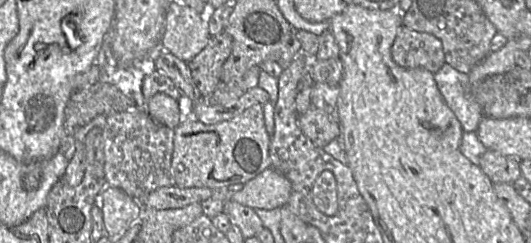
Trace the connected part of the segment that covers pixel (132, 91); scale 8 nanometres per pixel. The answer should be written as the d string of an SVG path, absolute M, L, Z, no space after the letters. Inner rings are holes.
M145 56L133 61L129 67L104 65L100 67L99 82L117 86L124 94L134 99L137 108L145 108L146 101L142 94L142 85L146 75L155 70L152 56Z

